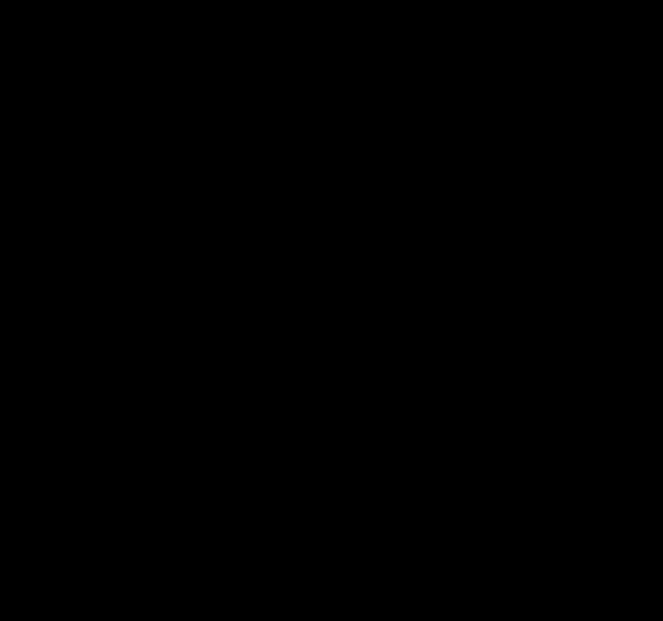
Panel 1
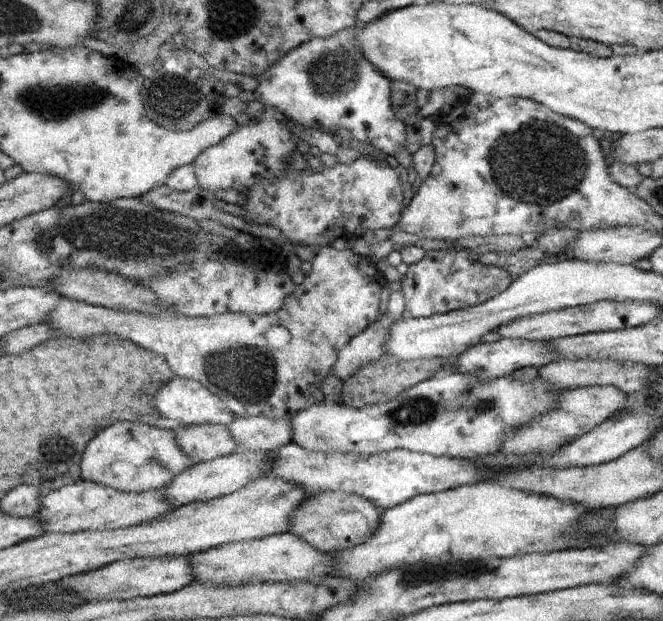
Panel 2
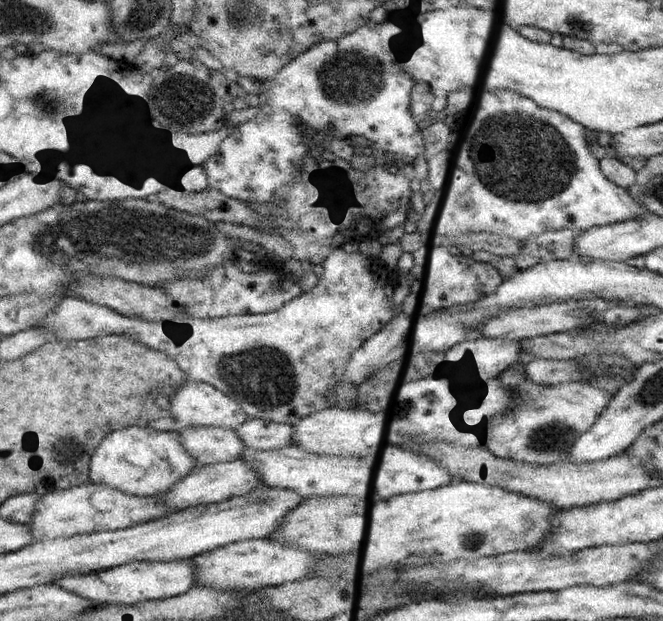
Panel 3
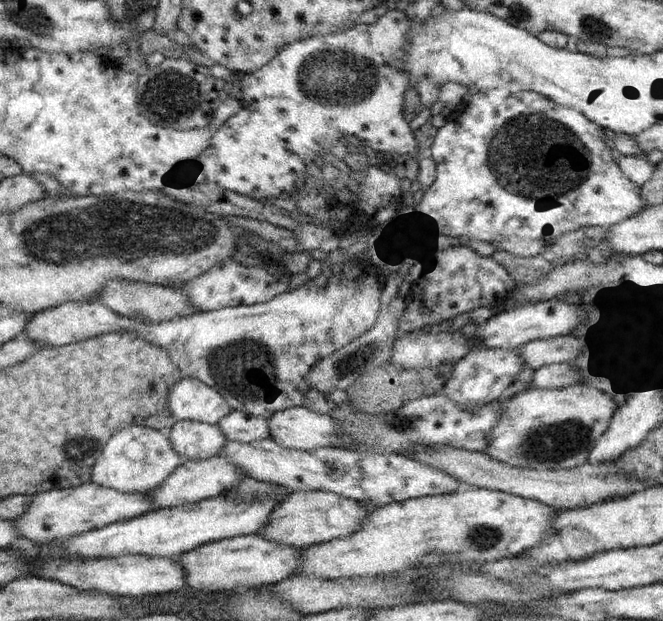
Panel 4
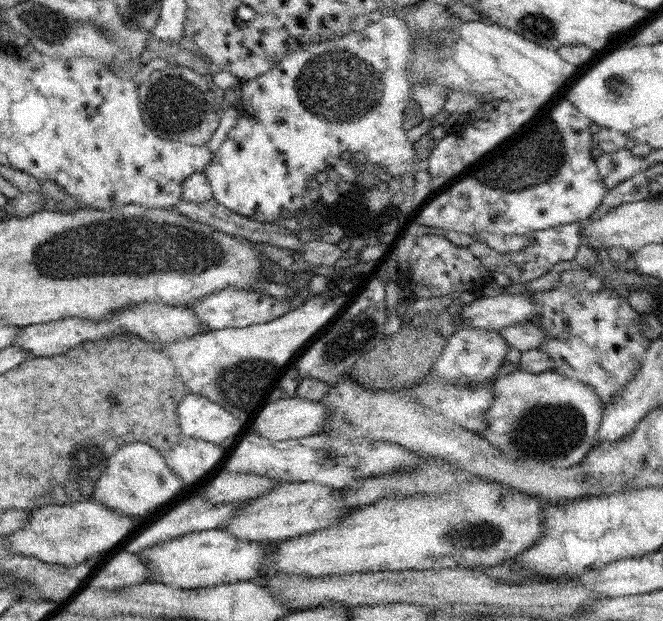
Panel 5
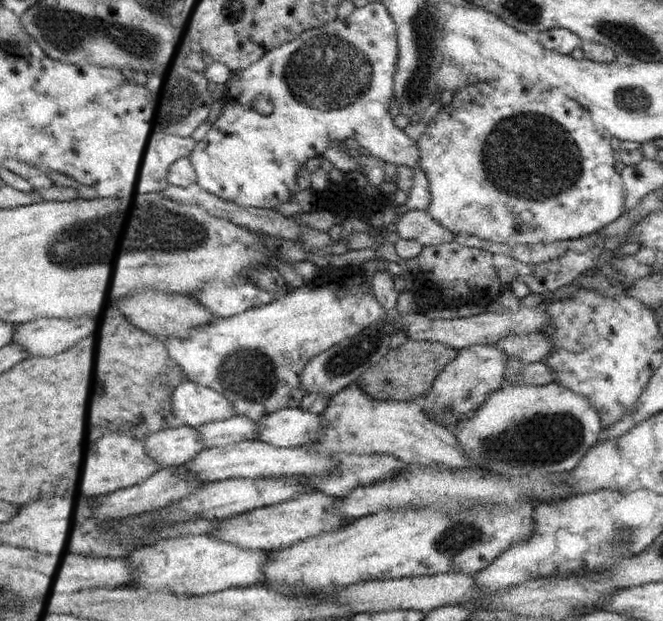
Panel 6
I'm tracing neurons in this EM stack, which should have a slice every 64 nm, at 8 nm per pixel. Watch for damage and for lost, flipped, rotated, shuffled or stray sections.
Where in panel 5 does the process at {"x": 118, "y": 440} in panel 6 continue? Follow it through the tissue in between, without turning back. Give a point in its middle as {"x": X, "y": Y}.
{"x": 143, "y": 478}

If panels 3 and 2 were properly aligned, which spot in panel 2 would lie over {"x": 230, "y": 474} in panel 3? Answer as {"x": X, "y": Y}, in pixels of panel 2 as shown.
{"x": 220, "y": 472}

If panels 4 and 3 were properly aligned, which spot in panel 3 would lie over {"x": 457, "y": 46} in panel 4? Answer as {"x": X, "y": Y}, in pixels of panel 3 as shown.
{"x": 472, "y": 46}

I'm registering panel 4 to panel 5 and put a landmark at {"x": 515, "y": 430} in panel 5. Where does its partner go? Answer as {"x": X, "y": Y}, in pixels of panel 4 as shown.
{"x": 517, "y": 445}

